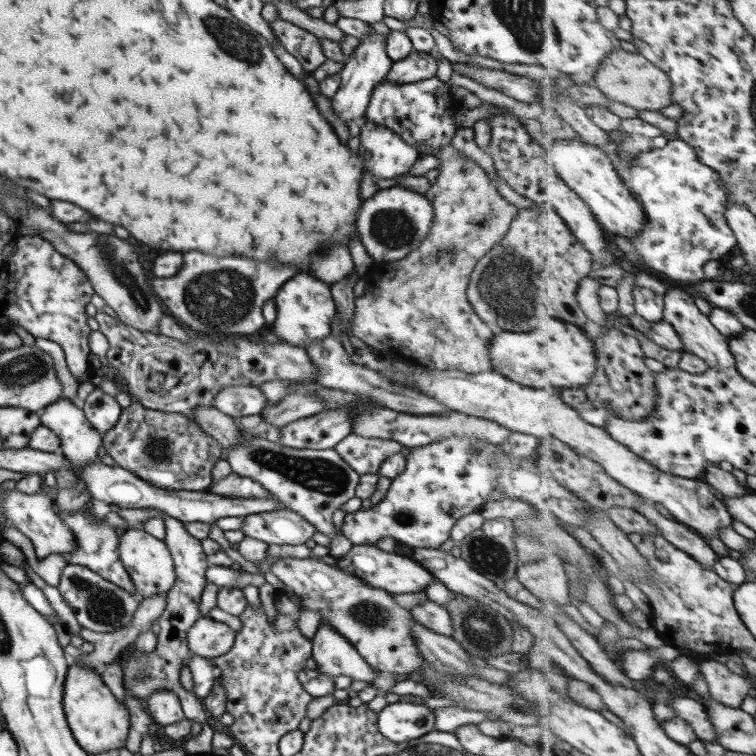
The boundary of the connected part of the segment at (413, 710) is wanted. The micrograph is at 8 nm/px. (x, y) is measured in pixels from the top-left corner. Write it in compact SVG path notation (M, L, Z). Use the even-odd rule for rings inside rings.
M397 701L377 713L378 730L392 742L408 742L428 734L435 725L435 712L424 704Z

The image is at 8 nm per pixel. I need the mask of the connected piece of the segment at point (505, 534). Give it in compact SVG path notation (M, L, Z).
M495 518L493 520L485 519L484 525L478 530L474 530L470 536L466 536L464 540L458 544L461 549L461 558L468 562L471 568L482 574L495 584L504 584L510 579L516 578L517 567L517 551L513 542L513 533L518 525L509 520L509 518Z

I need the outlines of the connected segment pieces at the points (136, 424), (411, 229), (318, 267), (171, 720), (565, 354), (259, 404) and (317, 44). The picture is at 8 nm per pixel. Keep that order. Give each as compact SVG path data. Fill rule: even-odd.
M133 400L130 406L123 408L118 422L104 433L103 446L112 456L117 466L133 472L138 478L157 485L164 490L204 491L212 483L212 470L222 454L222 445L206 434L199 424L182 413L152 410Z
M397 185L379 189L368 200L364 200L362 206L360 206L358 217L356 217L356 226L358 226L359 237L367 253L372 256L375 262L382 263L384 261L399 261L406 254L410 254L410 252L420 247L420 242L424 240L424 237L430 231L430 227L432 227L432 221L434 221L434 208L432 208L430 200L423 194L418 194L408 190L408 188L404 188L404 186Z
M348 245L326 248L324 252L318 252L312 258L312 274L326 281L330 288L332 288L332 283L348 277L354 270L355 266Z
M156 690L144 701L147 702L146 711L151 716L153 724L157 726L176 724L185 718L181 702L174 692Z
M574 323L556 326L556 328L564 328L564 332L562 330L558 332L532 330L526 334L524 332L496 334L488 345L492 369L512 382L535 389L587 386L599 370L599 353L595 339L590 338L582 327Z
M230 385L216 393L213 407L234 418L251 417L263 410L266 399L258 387Z
M276 19L270 23L279 42L296 60L300 61L304 72L313 73L326 63L321 40L284 19Z

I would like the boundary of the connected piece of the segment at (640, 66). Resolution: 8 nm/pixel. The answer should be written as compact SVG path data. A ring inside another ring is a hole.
M621 48L614 50L601 64L594 85L610 99L633 107L639 112L642 110L658 112L675 104L675 86L671 77L663 68L659 68L639 52L632 54Z

